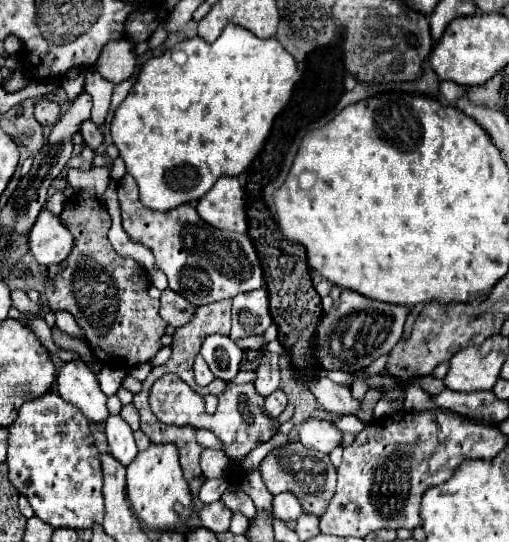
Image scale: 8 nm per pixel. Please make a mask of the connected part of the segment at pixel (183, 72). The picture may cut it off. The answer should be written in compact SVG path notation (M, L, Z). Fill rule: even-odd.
M227 26L223 30L223 34L213 44L209 44L209 42L201 40L199 36L195 36L195 38L189 38L177 43L171 50L167 50L165 54L161 54L157 58L149 58L147 62L143 62L133 88L129 90L127 98L117 108L117 112L113 116L113 122L111 122L113 144L117 146L119 156L123 158L123 162L127 166L127 172L135 178L135 182L139 186L139 200L151 210L165 212L165 210L173 210L173 208L177 208L181 204L189 204L193 200L203 198L221 176L239 176L255 160L255 156L261 152L261 148L263 148L263 144L265 144L265 140L267 140L267 136L271 132L275 116L289 102L289 98L293 94L293 86L297 84L299 78L301 76L299 76L299 70L297 70L297 64L295 64L293 56L275 38L261 40L255 34L251 34L249 30L239 28L239 26Z

